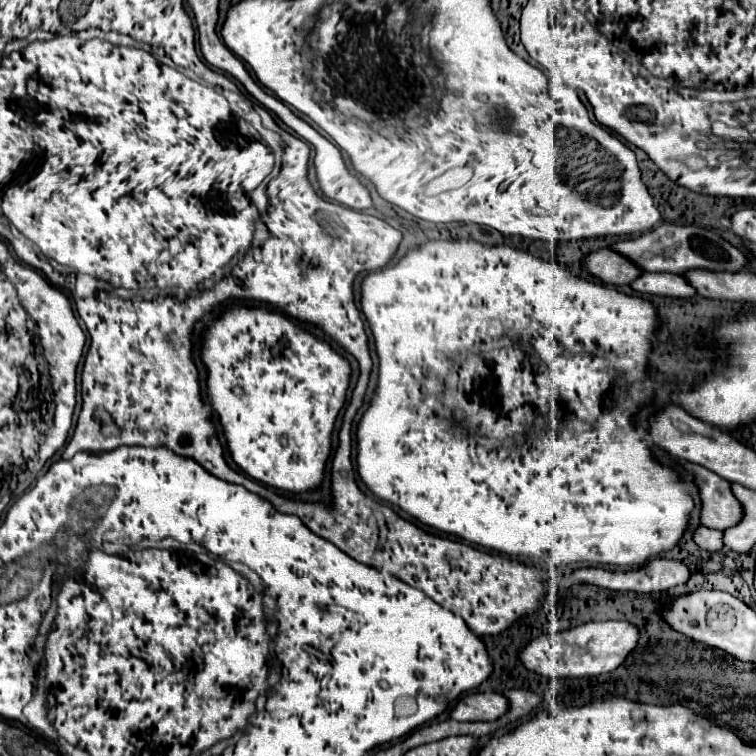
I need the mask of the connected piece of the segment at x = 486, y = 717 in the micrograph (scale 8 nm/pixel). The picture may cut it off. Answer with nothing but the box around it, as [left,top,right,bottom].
[451,691,509,721]

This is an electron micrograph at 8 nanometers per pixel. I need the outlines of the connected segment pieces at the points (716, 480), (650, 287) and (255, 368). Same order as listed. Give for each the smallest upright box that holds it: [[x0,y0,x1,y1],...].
[[681,461,743,529],[631,273,697,297],[201,305,349,493]]

